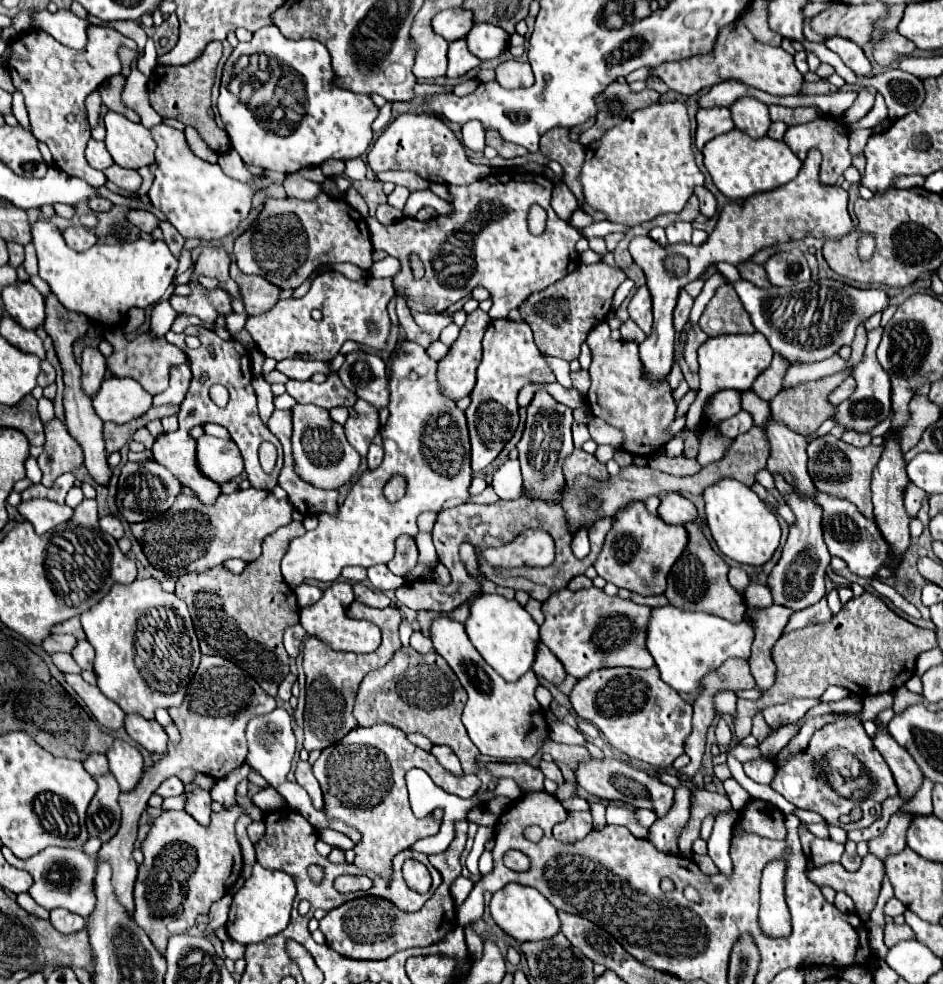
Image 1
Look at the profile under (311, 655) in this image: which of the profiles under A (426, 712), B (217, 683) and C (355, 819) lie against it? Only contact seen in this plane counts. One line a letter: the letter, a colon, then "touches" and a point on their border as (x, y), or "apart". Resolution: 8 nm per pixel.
A: touches (363, 679)
B: apart
C: touches (339, 739)

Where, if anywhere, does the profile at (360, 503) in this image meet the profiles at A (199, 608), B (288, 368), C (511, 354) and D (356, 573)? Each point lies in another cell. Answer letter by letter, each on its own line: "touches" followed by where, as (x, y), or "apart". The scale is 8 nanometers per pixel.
A: touches (283, 557)
B: apart
C: touches (469, 440)
D: touches (352, 565)

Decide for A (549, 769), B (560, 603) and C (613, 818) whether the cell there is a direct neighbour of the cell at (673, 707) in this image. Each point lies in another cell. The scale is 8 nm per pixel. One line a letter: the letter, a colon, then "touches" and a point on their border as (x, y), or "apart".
A: apart
B: touches (616, 666)
C: apart

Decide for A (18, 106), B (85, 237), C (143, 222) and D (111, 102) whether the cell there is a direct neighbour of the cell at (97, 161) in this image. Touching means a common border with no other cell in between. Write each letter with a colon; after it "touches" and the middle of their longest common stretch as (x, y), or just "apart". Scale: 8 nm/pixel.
A: apart
B: apart
C: apart
D: apart

